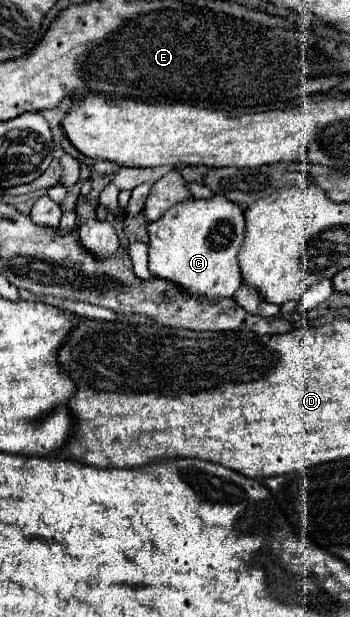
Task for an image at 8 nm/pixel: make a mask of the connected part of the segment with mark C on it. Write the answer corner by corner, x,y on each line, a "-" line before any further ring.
213,195
209,199
189,199
187,203
177,203
161,219
149,221
149,271
159,279
169,279
181,285
185,291
195,295
215,297
233,297
243,277
239,275
239,247
245,235
245,215
239,205
223,199
223,195

